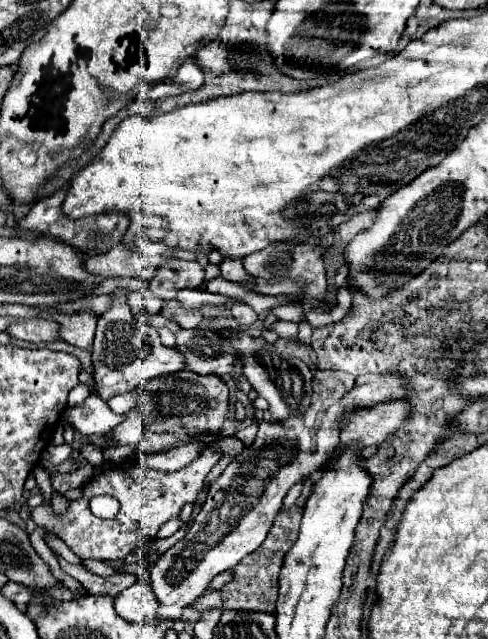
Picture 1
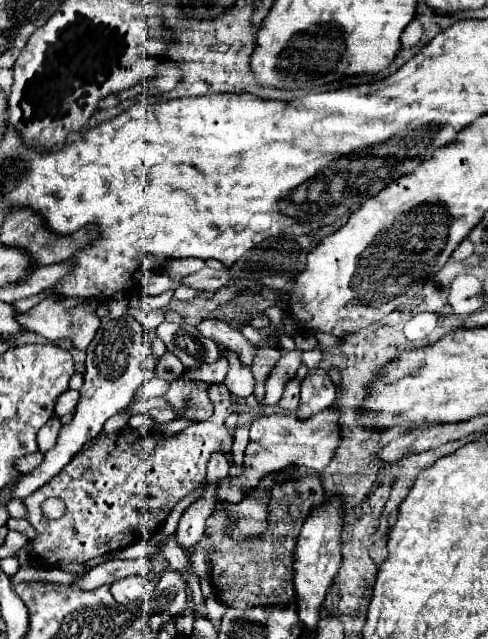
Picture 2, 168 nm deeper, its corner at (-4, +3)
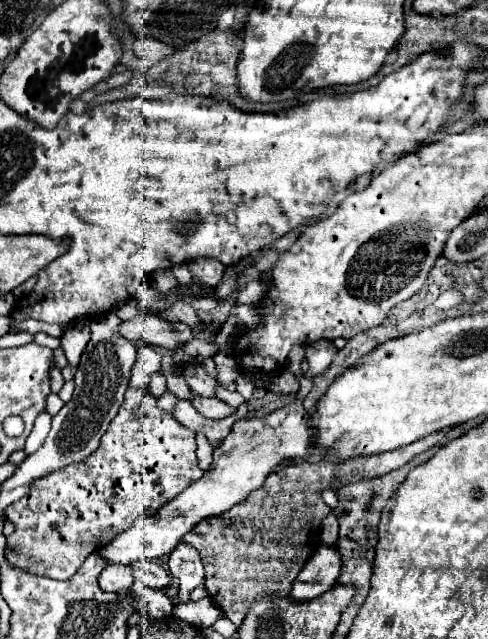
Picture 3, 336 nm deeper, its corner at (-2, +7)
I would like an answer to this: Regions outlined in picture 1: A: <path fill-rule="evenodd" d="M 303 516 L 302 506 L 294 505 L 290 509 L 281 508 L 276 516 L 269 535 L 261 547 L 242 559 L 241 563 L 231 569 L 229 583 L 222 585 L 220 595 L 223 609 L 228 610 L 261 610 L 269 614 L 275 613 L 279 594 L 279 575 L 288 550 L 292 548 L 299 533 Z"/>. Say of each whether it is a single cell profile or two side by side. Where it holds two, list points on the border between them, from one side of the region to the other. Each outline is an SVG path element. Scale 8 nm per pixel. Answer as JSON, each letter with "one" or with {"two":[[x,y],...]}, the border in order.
{"A":"one"}

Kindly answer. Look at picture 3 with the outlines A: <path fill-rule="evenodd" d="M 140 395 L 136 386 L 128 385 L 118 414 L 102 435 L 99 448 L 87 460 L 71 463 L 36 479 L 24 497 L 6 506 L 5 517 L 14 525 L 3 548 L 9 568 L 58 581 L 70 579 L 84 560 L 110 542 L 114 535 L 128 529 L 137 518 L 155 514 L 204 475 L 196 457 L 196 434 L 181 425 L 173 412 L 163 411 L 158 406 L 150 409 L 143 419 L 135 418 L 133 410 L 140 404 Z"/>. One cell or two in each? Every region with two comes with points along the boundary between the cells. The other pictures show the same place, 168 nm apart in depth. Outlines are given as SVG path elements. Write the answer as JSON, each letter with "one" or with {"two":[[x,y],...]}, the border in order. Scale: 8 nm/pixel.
{"A":"one"}

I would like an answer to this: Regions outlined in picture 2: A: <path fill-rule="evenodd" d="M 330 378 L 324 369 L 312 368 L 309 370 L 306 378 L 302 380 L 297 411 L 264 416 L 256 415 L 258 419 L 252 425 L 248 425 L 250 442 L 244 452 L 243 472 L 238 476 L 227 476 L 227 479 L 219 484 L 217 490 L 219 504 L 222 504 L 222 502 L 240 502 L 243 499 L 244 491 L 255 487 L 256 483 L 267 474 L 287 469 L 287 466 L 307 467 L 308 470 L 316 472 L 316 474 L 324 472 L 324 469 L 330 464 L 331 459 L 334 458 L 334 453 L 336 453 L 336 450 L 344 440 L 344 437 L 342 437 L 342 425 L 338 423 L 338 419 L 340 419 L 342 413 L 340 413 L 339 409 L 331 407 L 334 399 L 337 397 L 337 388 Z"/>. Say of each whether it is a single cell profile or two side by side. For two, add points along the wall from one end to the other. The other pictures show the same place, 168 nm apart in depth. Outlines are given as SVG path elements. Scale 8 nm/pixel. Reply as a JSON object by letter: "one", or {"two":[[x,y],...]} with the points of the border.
{"A":{"two":[[330,407],[328,406],[304,419],[299,419],[295,411]]}}

